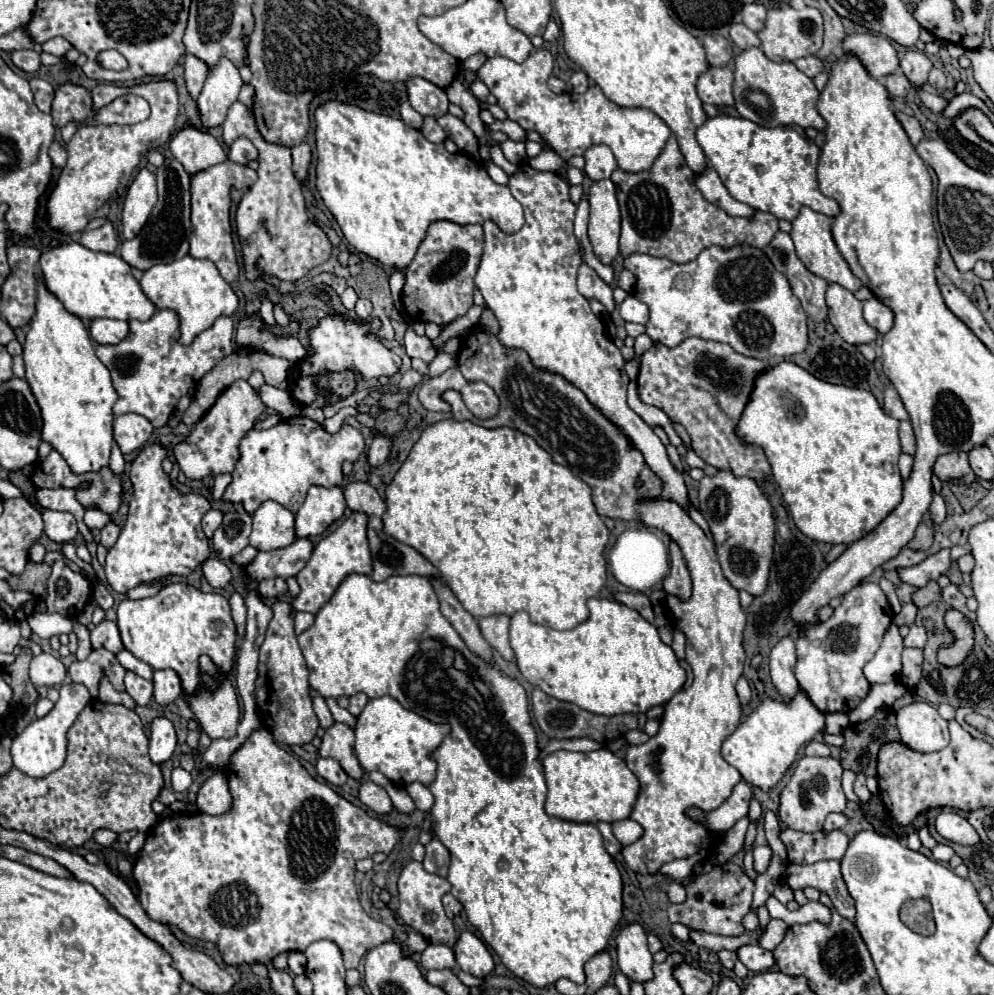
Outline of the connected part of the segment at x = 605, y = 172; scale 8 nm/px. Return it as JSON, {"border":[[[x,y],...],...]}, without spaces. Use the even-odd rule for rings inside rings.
{"border":[[[592,145],[586,153],[584,153],[584,159],[586,159],[586,175],[592,179],[592,181],[600,181],[600,179],[608,179],[610,173],[618,167],[616,165],[616,159],[614,159],[614,153],[610,151],[608,145]]]}

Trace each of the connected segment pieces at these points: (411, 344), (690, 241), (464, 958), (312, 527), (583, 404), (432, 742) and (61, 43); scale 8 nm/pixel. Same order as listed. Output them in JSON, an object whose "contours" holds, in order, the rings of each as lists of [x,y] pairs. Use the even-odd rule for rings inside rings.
{"contours":[[[[408,323],[408,329],[404,333],[404,347],[406,347],[408,357],[420,357],[426,363],[430,363],[436,357],[436,349],[432,347],[430,339],[416,335],[412,323]]],[[[670,135],[650,171],[628,173],[616,169],[612,173],[612,183],[616,185],[616,197],[622,213],[622,257],[646,253],[666,257],[674,263],[688,263],[694,261],[700,251],[714,245],[722,249],[730,249],[734,245],[752,245],[762,249],[778,233],[778,219],[772,213],[756,211],[750,219],[730,217],[724,209],[706,201],[696,189],[694,171],[686,165],[674,135]]],[[[464,931],[454,945],[456,963],[462,971],[474,977],[486,977],[494,969],[492,955],[488,947],[470,931]]],[[[310,487],[308,497],[296,513],[296,537],[318,537],[346,511],[340,487]]],[[[486,307],[478,325],[462,339],[458,351],[462,375],[468,381],[482,379],[496,391],[500,399],[498,415],[480,421],[468,411],[456,391],[446,391],[444,399],[452,405],[452,415],[458,421],[468,419],[488,429],[516,427],[530,435],[556,463],[568,467],[576,477],[590,485],[598,515],[654,525],[678,543],[692,577],[690,599],[680,601],[676,595],[666,595],[666,605],[678,631],[686,637],[686,661],[693,671],[694,681],[666,703],[658,735],[642,745],[632,745],[626,751],[626,765],[640,781],[640,793],[630,819],[644,827],[644,835],[636,843],[626,845],[622,855],[632,871],[642,875],[656,873],[668,861],[714,847],[710,831],[702,823],[688,819],[684,811],[692,805],[704,811],[716,809],[720,801],[730,797],[732,787],[742,779],[742,775],[722,759],[720,745],[740,725],[740,701],[734,685],[742,675],[746,659],[742,649],[746,615],[740,607],[738,591],[722,575],[714,541],[690,519],[684,507],[676,505],[676,501],[662,499],[660,477],[648,469],[642,453],[634,449],[630,439],[562,375],[534,367],[528,353],[522,349],[500,345],[498,331],[500,325]]],[[[394,697],[370,699],[356,723],[356,755],[364,771],[380,771],[392,783],[406,787],[412,781],[430,785],[436,777],[436,761],[432,753],[450,733],[446,723],[428,721],[410,709],[404,709]]],[[[52,37],[52,39],[48,39],[46,43],[42,43],[42,49],[44,49],[44,51],[48,51],[48,53],[52,53],[52,55],[58,55],[58,57],[62,57],[70,47],[72,47],[72,45],[70,45],[64,37]]]]}

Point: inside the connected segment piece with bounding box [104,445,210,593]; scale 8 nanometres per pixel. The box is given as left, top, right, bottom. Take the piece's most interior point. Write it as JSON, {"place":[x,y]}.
{"place":[162,536]}

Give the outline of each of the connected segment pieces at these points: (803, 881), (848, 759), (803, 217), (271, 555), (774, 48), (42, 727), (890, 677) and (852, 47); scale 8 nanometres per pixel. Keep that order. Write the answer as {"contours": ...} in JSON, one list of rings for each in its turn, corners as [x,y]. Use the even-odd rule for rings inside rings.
{"contours":[[[[822,860],[812,865],[794,865],[788,863],[782,881],[790,885],[792,889],[804,889],[814,887],[822,893],[826,893],[832,901],[832,907],[848,921],[854,921],[854,901],[846,891],[846,885],[840,875],[840,861]]],[[[878,709],[868,721],[850,725],[844,731],[840,763],[844,769],[864,775],[876,775],[876,755],[886,741],[900,741],[894,711]]],[[[802,207],[798,217],[792,221],[792,231],[790,231],[790,237],[792,237],[794,247],[796,247],[796,255],[806,265],[806,269],[812,271],[814,275],[826,279],[828,283],[838,283],[838,285],[846,287],[848,291],[858,291],[862,287],[862,283],[860,283],[860,279],[854,277],[854,273],[850,271],[848,263],[844,261],[844,257],[836,249],[836,243],[832,239],[830,227],[832,227],[832,219],[828,215],[816,213],[810,207]]],[[[296,539],[292,545],[268,553],[258,553],[252,563],[248,563],[246,573],[254,581],[262,579],[288,579],[296,577],[298,571],[308,563],[312,555],[312,543],[308,539]]],[[[814,7],[804,9],[770,9],[764,29],[758,31],[762,51],[772,61],[796,61],[806,55],[814,55],[822,45],[822,15]]],[[[78,683],[62,685],[60,699],[56,701],[54,709],[46,717],[32,721],[20,735],[14,737],[12,747],[10,747],[14,767],[30,777],[46,777],[46,775],[54,773],[56,769],[60,769],[66,759],[66,745],[68,745],[66,733],[68,733],[70,725],[74,723],[74,719],[78,717],[78,713],[88,705],[88,701],[90,701],[90,693],[84,685],[78,685]]],[[[890,625],[878,653],[874,655],[874,659],[870,659],[864,665],[866,681],[870,685],[882,685],[882,683],[896,681],[900,677],[900,669],[902,669],[902,661],[900,661],[902,649],[904,649],[904,645],[902,645],[898,627]]],[[[852,33],[842,41],[844,53],[860,59],[870,77],[882,79],[900,69],[898,55],[888,39],[872,33]]]]}

